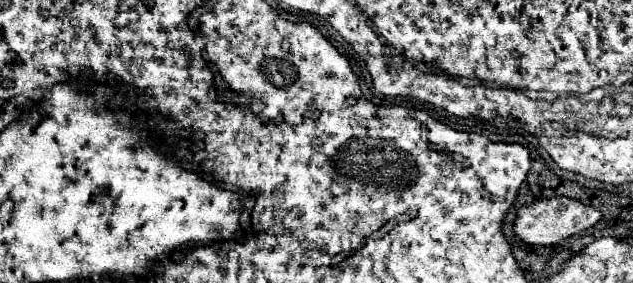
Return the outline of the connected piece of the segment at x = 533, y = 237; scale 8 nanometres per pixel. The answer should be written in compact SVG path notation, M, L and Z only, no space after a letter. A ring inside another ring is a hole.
M555 197L555 199L541 199L541 201L535 201L533 205L521 207L513 229L515 229L517 237L529 245L551 247L571 235L577 235L577 233L593 227L599 219L601 219L601 211L597 211L595 207L587 207L575 199Z

